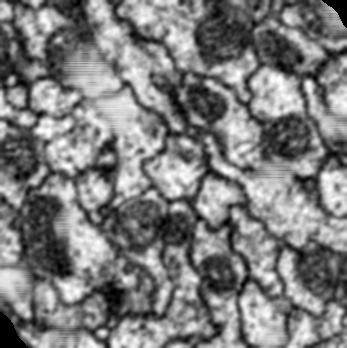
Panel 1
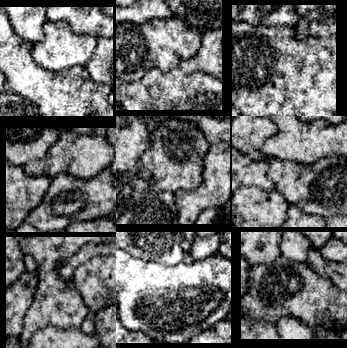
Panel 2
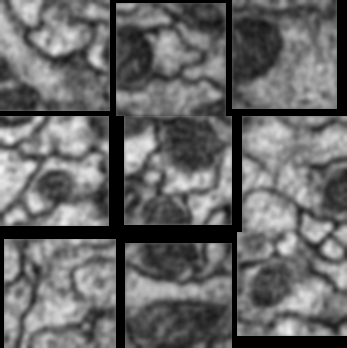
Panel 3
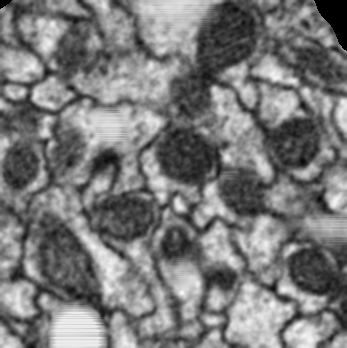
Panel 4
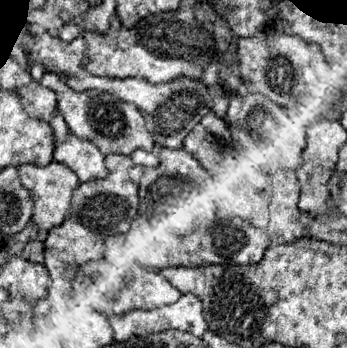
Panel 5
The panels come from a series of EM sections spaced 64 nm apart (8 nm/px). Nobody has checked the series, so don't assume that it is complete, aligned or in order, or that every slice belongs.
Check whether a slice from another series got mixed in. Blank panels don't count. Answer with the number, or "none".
none

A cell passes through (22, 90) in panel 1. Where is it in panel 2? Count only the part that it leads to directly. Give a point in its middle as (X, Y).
(336, 251)

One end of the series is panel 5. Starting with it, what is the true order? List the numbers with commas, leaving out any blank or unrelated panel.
5, 4, 3, 2, 1

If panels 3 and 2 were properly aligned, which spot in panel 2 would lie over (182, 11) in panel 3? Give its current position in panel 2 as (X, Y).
(178, 3)

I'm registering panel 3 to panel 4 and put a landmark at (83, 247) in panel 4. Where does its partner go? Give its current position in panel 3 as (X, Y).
(169, 301)

